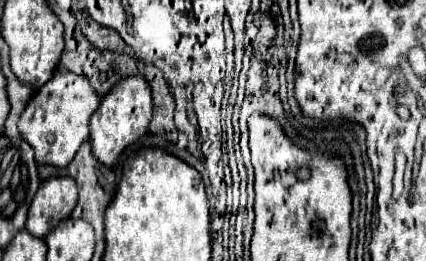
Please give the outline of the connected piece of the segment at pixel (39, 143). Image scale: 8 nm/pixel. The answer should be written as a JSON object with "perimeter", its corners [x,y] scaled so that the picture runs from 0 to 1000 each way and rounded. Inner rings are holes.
{"perimeter":[[[134,264],[115,318],[106,318],[68,379],[45,448],[45,510],[77,563],[82,617],[96,632],[153,640],[162,609],[171,609],[190,548],[209,525],[209,456],[232,395],[232,364],[218,349],[214,318],[200,295]]]}

